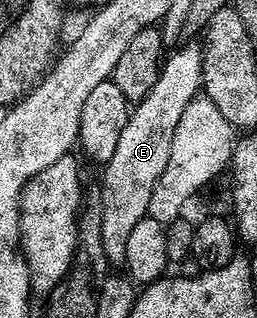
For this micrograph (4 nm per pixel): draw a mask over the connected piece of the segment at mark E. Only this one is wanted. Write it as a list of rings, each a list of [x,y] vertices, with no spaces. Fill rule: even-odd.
[[[181,43],[163,57],[154,86],[128,113],[128,121],[122,126],[122,135],[114,149],[114,158],[103,165],[104,189],[98,196],[102,206],[102,246],[113,265],[123,265],[126,238],[130,238],[134,225],[148,215],[150,194],[154,194],[154,186],[170,158],[174,126],[178,126],[182,110],[186,110],[188,103],[201,91],[203,79],[203,47],[199,43]]]

